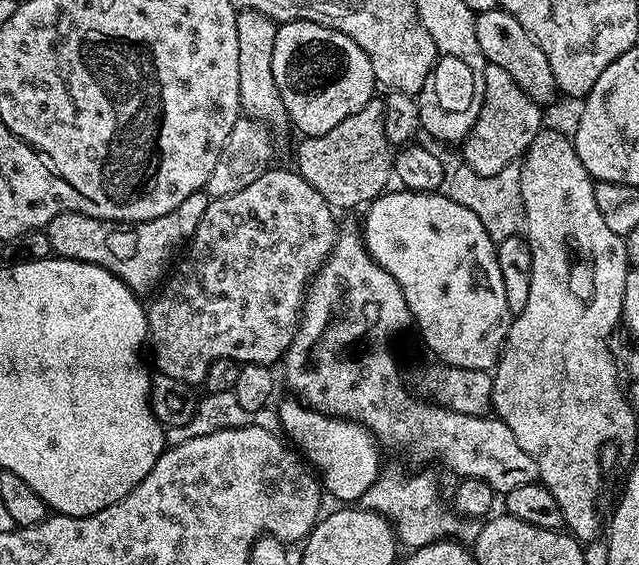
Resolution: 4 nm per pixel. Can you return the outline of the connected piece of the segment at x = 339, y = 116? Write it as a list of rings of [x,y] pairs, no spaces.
[[[282,22],[278,25],[275,36],[275,56],[271,60],[271,72],[275,72],[275,84],[279,88],[279,96],[283,96],[283,108],[287,108],[290,123],[298,126],[305,136],[319,136],[323,132],[331,132],[335,124],[347,120],[347,116],[355,116],[363,104],[375,97],[379,83],[373,74],[371,60],[355,40],[351,40],[343,32],[332,30],[329,26],[320,26],[314,22]]]

